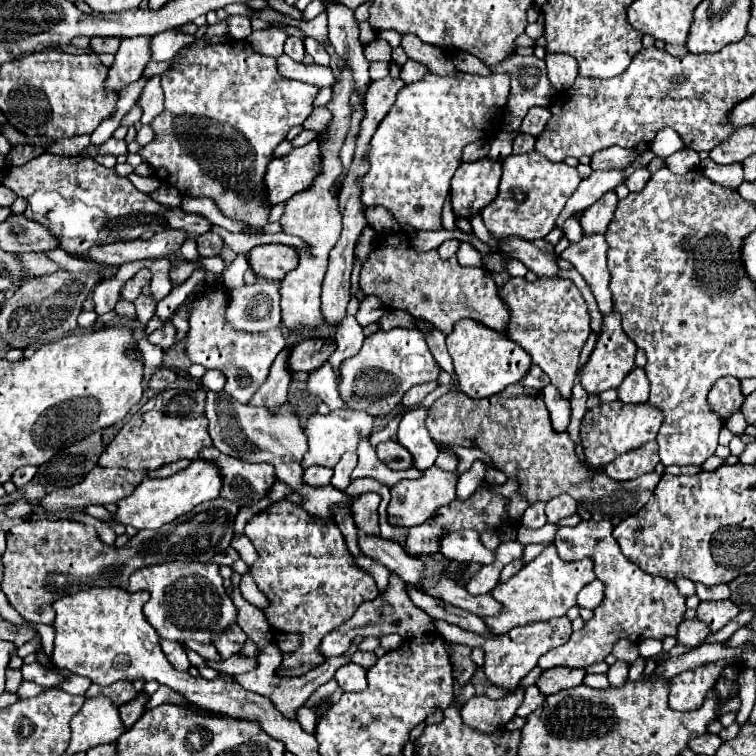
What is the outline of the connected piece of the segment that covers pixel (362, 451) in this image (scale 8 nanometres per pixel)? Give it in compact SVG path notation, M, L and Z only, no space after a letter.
M362 436L360 438L356 452L358 452L358 466L352 472L352 480L358 480L358 478L374 478L380 484L392 488L392 484L400 482L402 478L420 478L422 476L422 472L416 470L416 468L408 468L406 472L388 470L388 466L384 466L376 458L376 452L374 452L368 436Z

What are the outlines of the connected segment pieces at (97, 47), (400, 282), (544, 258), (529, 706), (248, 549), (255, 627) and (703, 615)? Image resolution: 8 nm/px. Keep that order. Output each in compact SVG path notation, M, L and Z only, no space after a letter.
M94 38L90 48L96 52L96 54L102 54L102 52L116 52L120 46L120 38Z
M404 232L384 236L380 244L368 254L360 272L362 294L372 294L382 300L386 308L398 308L412 314L416 320L432 322L440 332L450 334L452 326L462 318L482 322L492 330L506 330L508 308L498 296L496 282L484 268L464 268L456 256L442 260L436 250L416 252Z
M502 238L498 240L498 250L504 256L516 258L526 264L528 270L532 270L536 276L554 278L558 272L558 262L554 254L554 246L546 240L520 240L520 238Z
M528 686L524 690L524 700L522 700L520 708L516 710L516 716L526 718L530 712L534 712L538 706L542 706L542 702L544 702L544 696L536 690L536 686Z
M246 536L234 538L234 540L232 540L232 548L234 548L234 550L238 550L240 560L244 560L248 566L252 566L252 564L256 562L256 558L258 558L256 548L252 546L252 542L250 542Z
M233 573L231 577L232 585L234 590L232 592L232 600L234 600L234 606L236 606L236 618L238 618L238 624L242 626L242 630L248 634L248 638L252 638L258 648L264 648L266 644L272 642L272 632L268 628L268 622L264 618L264 614L252 606L250 602L246 602L240 594L241 575Z
M712 600L700 602L698 606L698 620L704 620L712 632L718 632L728 620L732 620L740 608L730 600Z

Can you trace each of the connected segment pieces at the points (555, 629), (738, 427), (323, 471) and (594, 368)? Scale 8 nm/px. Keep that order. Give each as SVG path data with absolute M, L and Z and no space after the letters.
M566 616L562 618L554 618L548 622L530 622L528 626L516 626L512 630L508 630L506 634L498 636L498 638L482 638L478 634L460 630L458 626L452 626L448 622L436 622L436 632L442 634L448 642L466 642L468 646L480 646L486 654L486 662L484 662L484 672L488 676L490 682L494 682L496 686L502 688L514 688L518 686L518 682L538 664L538 658L542 654L546 654L548 650L568 642L570 634L572 634L572 624Z
M734 410L734 412L728 416L728 420L726 420L726 428L728 428L730 432L734 432L736 436L742 436L744 430L746 430L746 426L748 426L748 422L744 420L742 410Z
M310 466L308 470L304 470L302 474L302 482L308 486L326 486L330 484L332 478L332 468L320 468L320 466Z
M612 310L610 314L606 314L602 318L602 332L598 336L598 342L594 346L594 352L590 356L590 360L586 362L586 366L582 368L580 374L580 382L584 386L584 390L588 394L600 394L604 390L610 388L618 388L622 384L622 380L630 374L630 370L634 368L634 356L636 356L636 344L624 334L622 326L620 326L620 314L616 310Z

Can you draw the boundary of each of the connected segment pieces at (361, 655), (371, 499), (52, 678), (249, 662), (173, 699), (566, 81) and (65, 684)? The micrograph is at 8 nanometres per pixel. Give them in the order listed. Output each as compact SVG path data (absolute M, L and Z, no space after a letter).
M358 650L358 652L352 654L352 662L360 664L360 666L366 668L366 670L368 670L372 664L376 664L376 660L378 660L378 658L376 658L374 652L360 652L360 650Z
M366 492L354 500L354 522L360 530L370 536L380 536L378 528L378 504L380 496L374 492Z
M38 662L24 664L24 666L22 666L22 676L24 676L24 680L36 682L36 684L40 684L40 686L44 686L44 688L54 688L56 684L60 684L60 682L64 680L62 674L56 674L56 672L48 670L48 668L44 668L44 666L38 664Z
M240 653L232 655L223 661L206 660L209 667L218 672L228 674L243 674L254 670L257 666L257 658L246 657Z
M160 685L158 690L150 697L145 706L145 710L148 711L153 709L162 703L182 705L184 703L188 703L188 701L181 694L170 690L167 686Z
M546 54L546 70L548 70L548 78L552 82L552 86L558 92L568 90L568 86L572 86L572 82L576 80L576 60L568 58L564 54Z
M72 674L71 676L66 677L58 688L73 695L84 696L91 684L92 682L88 680L88 678Z

